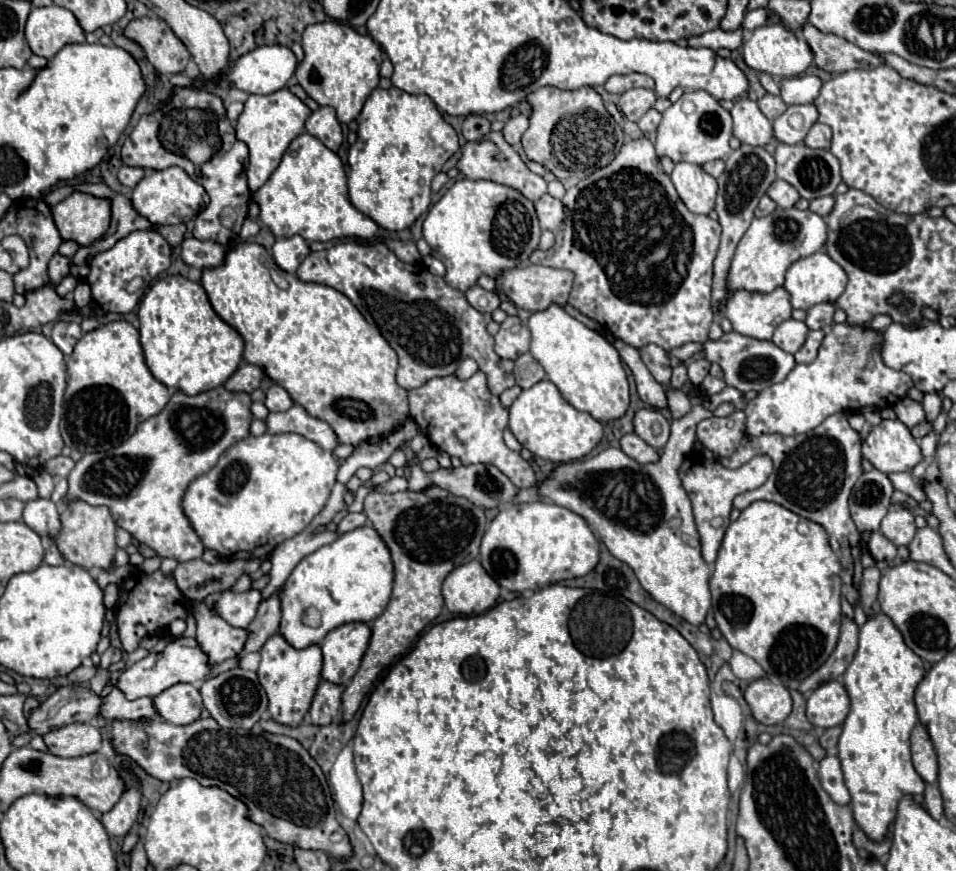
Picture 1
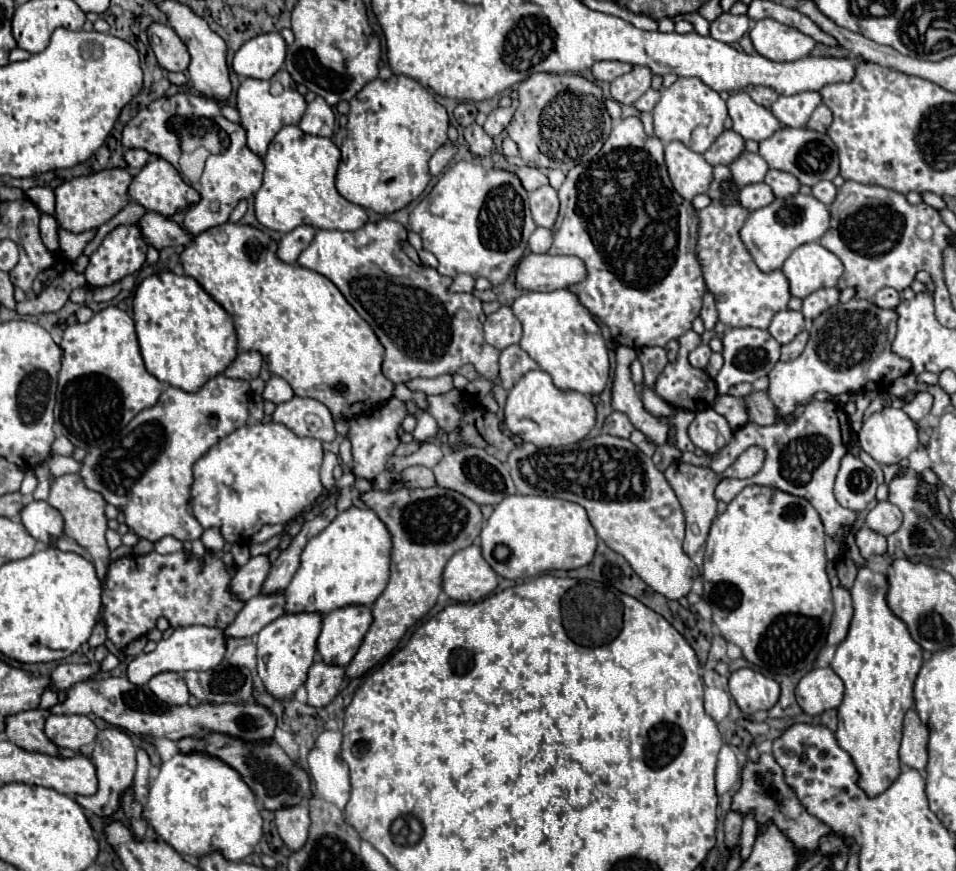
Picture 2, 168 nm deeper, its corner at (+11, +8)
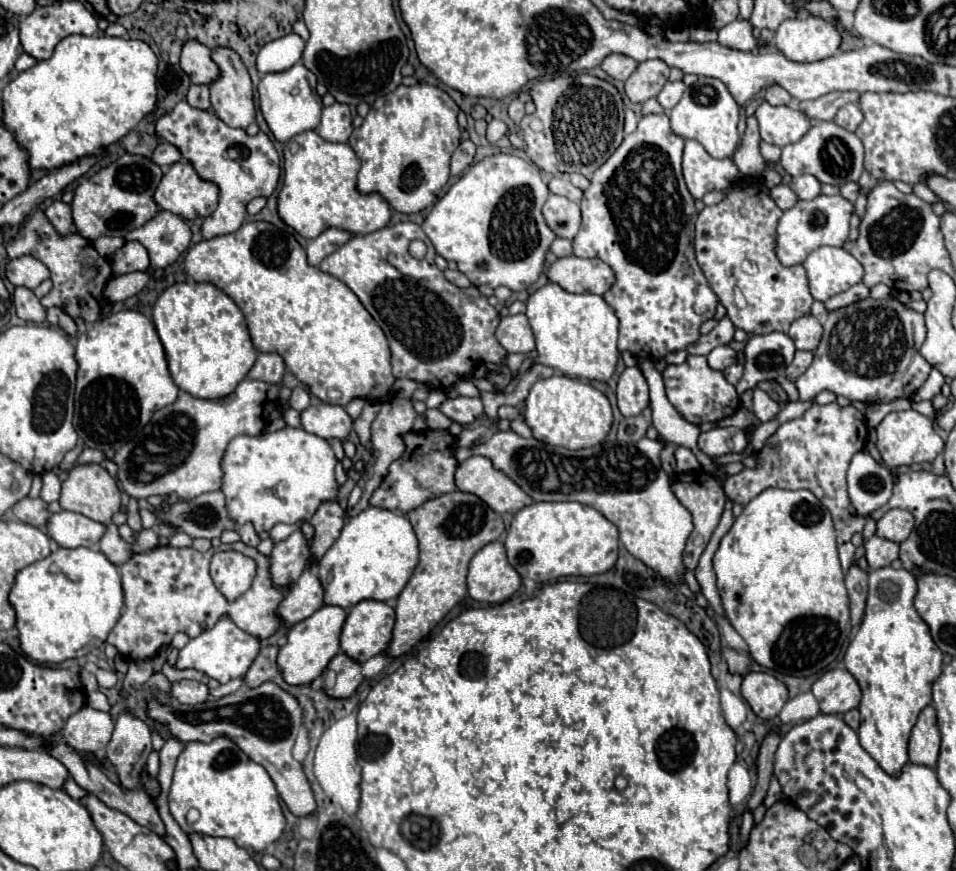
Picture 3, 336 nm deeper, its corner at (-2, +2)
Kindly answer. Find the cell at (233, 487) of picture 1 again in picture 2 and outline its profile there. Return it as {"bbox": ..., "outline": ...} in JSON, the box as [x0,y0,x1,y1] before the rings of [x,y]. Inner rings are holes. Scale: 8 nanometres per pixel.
{"bbox":[191,422,325,542],"outline":[[[277,422],[245,424],[221,438],[197,460],[193,468],[195,482],[191,486],[193,516],[203,528],[217,526],[227,542],[249,542],[263,524],[285,524],[323,494],[325,488],[319,480],[321,460],[323,446],[315,438],[301,438]]]}

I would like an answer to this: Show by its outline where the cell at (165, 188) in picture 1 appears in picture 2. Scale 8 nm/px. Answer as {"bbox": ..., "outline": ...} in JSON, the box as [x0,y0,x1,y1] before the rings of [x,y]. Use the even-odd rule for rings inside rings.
{"bbox":[129,156,201,216],"outline":[[[153,156],[133,178],[129,196],[147,210],[163,216],[173,216],[201,200],[199,192],[183,182],[177,168],[159,156]]]}

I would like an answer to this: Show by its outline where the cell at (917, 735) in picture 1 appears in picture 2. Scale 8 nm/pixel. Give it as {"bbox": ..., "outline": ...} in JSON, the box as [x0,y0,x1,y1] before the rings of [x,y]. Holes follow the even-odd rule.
{"bbox":[899,708,929,770],"outline":[[[913,708],[907,710],[903,722],[903,742],[899,750],[901,764],[915,770],[923,770],[927,766],[927,738],[929,738],[927,726],[919,720]]]}

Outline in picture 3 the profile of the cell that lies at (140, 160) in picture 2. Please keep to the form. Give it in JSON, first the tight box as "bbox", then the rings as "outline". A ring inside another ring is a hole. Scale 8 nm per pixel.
{"bbox":[152,142,180,168],"outline":[[[160,142],[152,154],[152,162],[158,164],[160,168],[168,168],[178,160],[180,160],[180,152],[168,142]]]}

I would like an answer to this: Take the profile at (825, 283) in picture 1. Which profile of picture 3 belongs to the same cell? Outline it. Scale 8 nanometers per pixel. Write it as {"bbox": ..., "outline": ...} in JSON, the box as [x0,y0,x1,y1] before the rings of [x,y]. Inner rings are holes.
{"bbox":[802,246,864,302],"outline":[[[832,246],[818,248],[804,260],[802,266],[808,274],[810,294],[820,302],[858,284],[864,274],[862,264],[852,254],[844,248]]]}

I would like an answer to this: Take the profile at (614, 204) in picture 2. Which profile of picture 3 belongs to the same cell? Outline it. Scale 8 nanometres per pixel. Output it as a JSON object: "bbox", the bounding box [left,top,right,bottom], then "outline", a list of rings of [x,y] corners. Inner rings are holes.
{"bbox":[572,114,718,362],"outline":[[[666,114],[644,116],[638,122],[636,132],[624,136],[618,150],[590,178],[590,188],[584,190],[580,202],[582,226],[572,240],[574,256],[600,258],[614,270],[616,282],[604,294],[604,300],[614,308],[616,318],[620,320],[618,350],[630,350],[640,360],[656,362],[668,352],[684,350],[688,344],[696,342],[700,336],[700,324],[710,320],[718,306],[718,298],[710,290],[696,258],[692,256],[690,260],[692,232],[698,212],[682,178],[682,150],[684,140],[670,130]]]}

